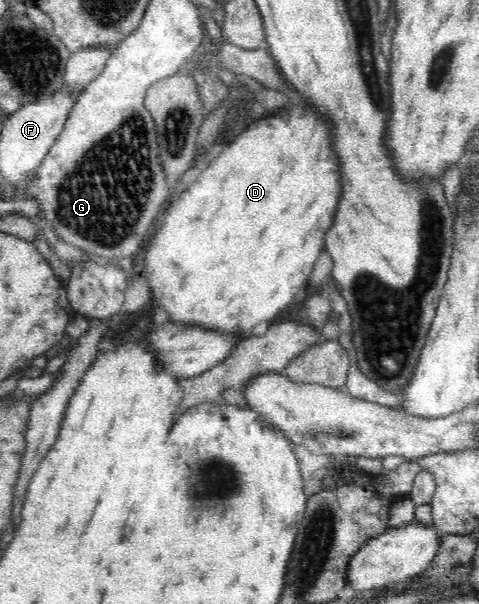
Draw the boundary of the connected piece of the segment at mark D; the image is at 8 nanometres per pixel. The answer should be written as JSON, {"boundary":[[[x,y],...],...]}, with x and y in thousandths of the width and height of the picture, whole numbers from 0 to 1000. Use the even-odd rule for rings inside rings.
{"boundary":[[[608,180],[578,187],[570,194],[553,194],[532,204],[532,217],[503,220],[478,243],[466,243],[461,257],[436,270],[432,283],[420,286],[420,293],[390,313],[374,313],[376,325],[361,326],[351,334],[351,346],[334,377],[324,389],[305,396],[299,404],[303,425],[299,425],[299,455],[303,455],[307,475],[311,475],[313,497],[328,495],[319,507],[344,505],[344,518],[361,525],[365,536],[382,536],[384,541],[411,541],[426,548],[470,548],[470,551],[511,551],[537,555],[541,546],[574,528],[616,495],[620,483],[637,475],[645,452],[653,449],[658,432],[666,419],[678,412],[676,396],[683,379],[695,373],[699,346],[712,325],[712,298],[708,298],[708,275],[704,262],[693,248],[691,228],[681,200],[668,200],[668,192],[649,187],[645,180]]]}

